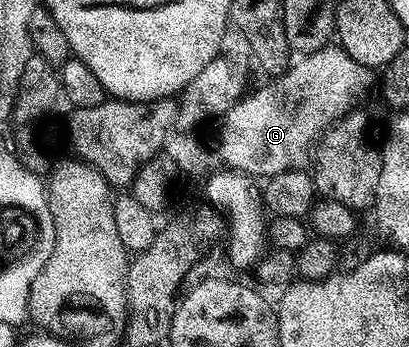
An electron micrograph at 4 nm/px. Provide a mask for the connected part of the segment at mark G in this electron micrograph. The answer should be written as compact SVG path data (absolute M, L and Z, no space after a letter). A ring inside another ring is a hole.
M339 46L319 48L299 57L288 71L269 79L257 92L249 91L229 112L225 112L220 124L219 159L229 169L244 172L255 178L267 178L274 174L290 171L294 166L303 165L303 160L310 156L314 141L329 126L336 123L347 112L353 111L364 92L365 68Z

